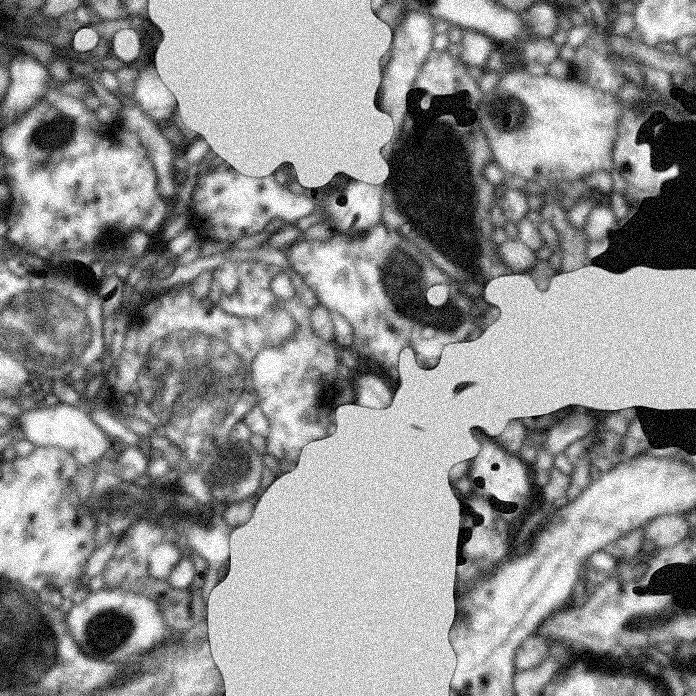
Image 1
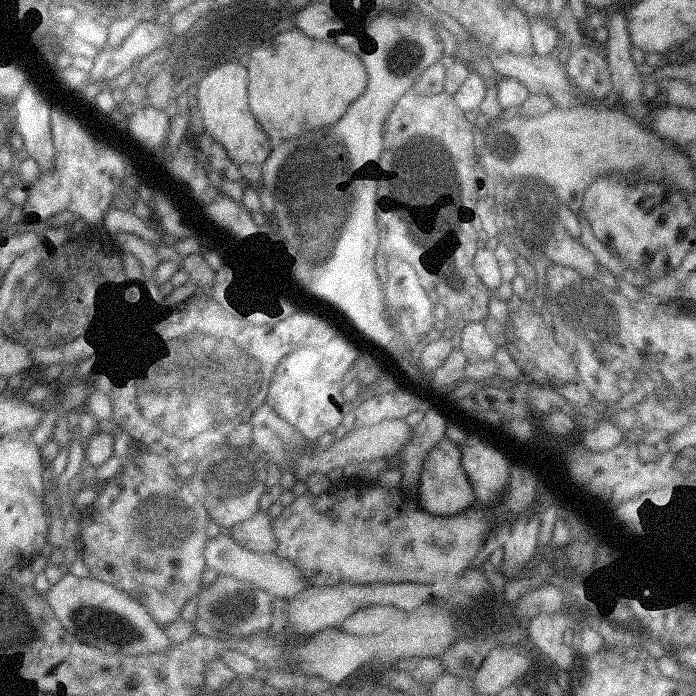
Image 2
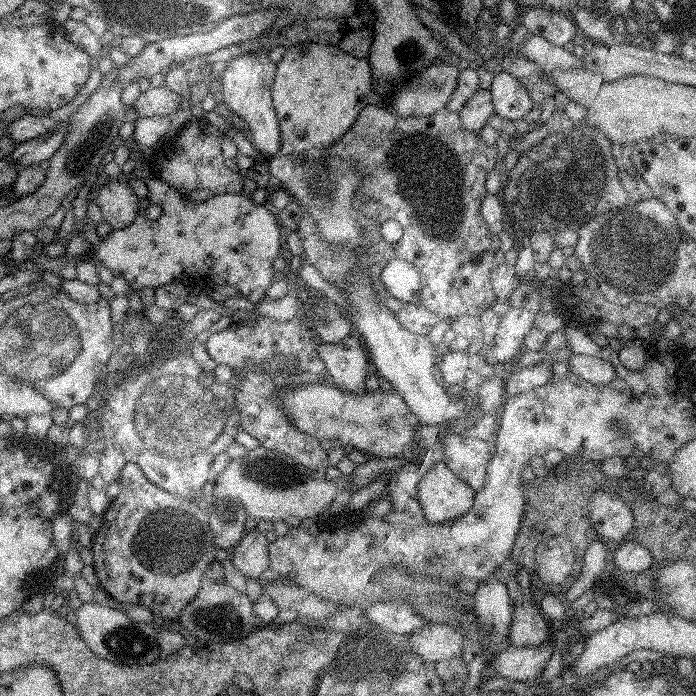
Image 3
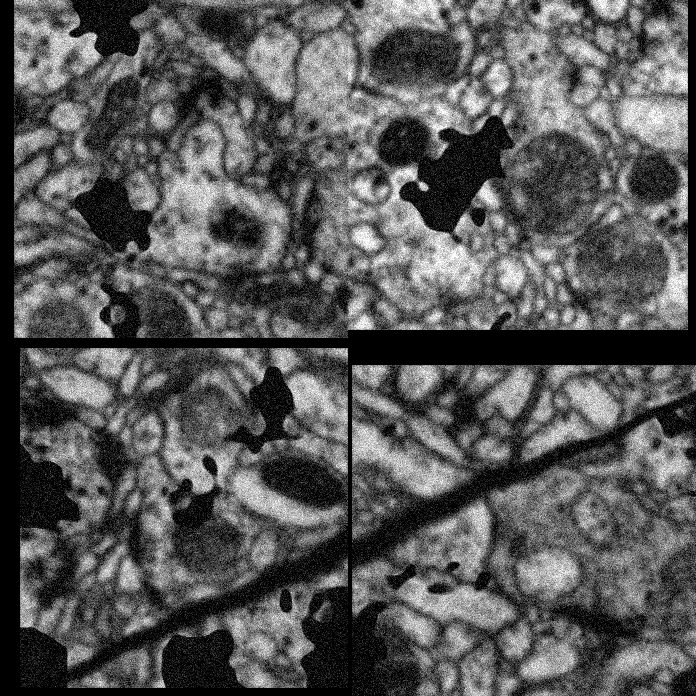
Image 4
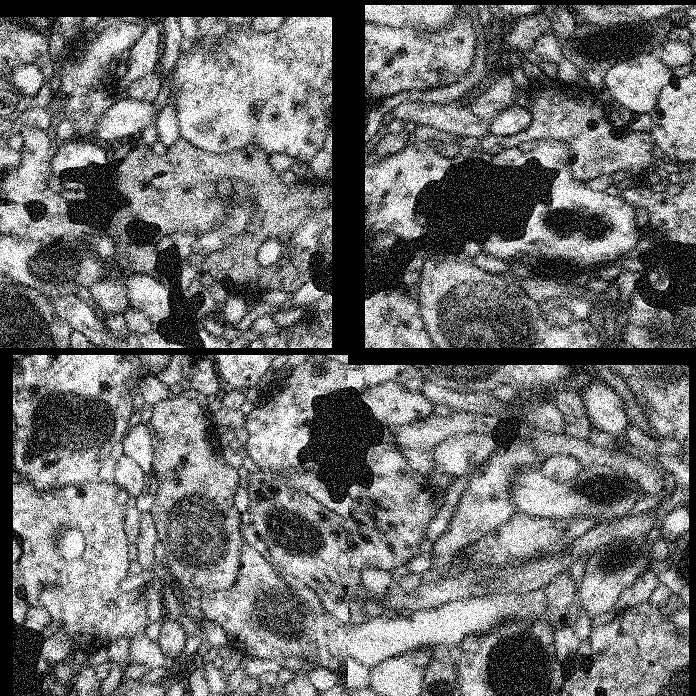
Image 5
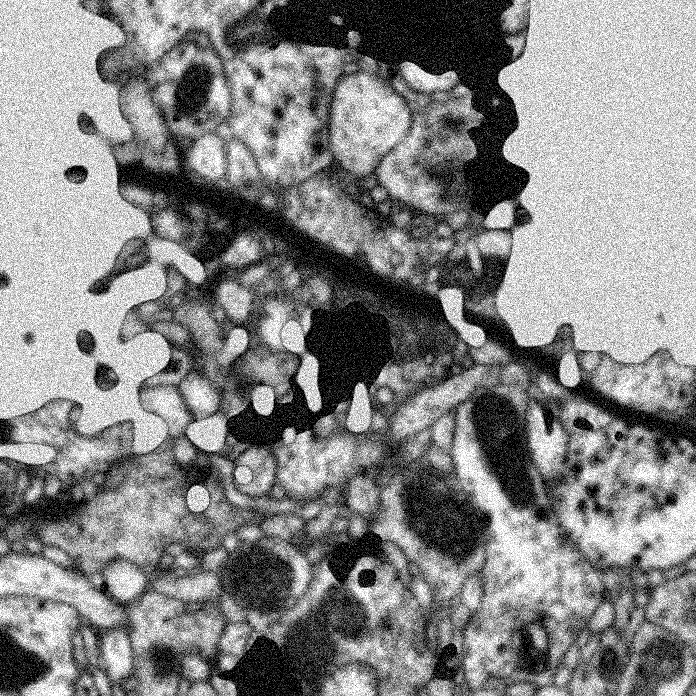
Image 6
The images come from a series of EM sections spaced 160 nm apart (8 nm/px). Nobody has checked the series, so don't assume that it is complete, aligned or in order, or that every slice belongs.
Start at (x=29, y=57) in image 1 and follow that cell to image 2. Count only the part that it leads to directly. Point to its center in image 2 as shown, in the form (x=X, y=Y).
(x=33, y=107)

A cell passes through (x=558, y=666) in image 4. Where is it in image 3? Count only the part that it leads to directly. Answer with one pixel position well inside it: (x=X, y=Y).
(x=517, y=664)

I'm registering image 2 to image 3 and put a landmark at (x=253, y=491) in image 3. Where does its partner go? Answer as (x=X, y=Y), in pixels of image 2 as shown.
(x=263, y=466)

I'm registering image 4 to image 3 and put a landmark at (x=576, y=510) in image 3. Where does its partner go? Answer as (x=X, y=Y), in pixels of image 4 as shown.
(x=566, y=525)

